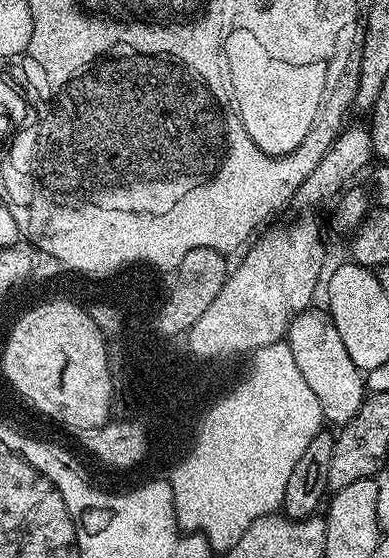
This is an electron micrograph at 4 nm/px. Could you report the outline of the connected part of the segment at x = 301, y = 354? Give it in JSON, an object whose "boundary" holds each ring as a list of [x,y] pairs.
{"boundary":[[[309,307],[293,319],[286,334],[286,344],[290,351],[294,351],[294,363],[298,363],[302,379],[306,379],[310,391],[318,395],[318,407],[322,407],[325,422],[329,426],[343,427],[358,415],[358,407],[362,407],[366,396],[366,377],[354,359],[350,359],[342,343],[342,335],[338,335],[338,327],[334,327],[331,317],[323,308],[316,308]]]}

